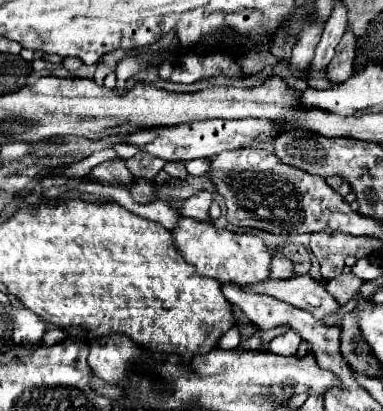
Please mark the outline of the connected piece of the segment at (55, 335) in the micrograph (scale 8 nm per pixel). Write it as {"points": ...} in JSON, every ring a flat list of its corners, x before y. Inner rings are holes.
{"points":[[50,329,50,331,46,331,46,335,42,337,42,341,44,341,44,345,54,345,54,343,64,341,66,337,68,337,66,331,62,331,62,329]]}

